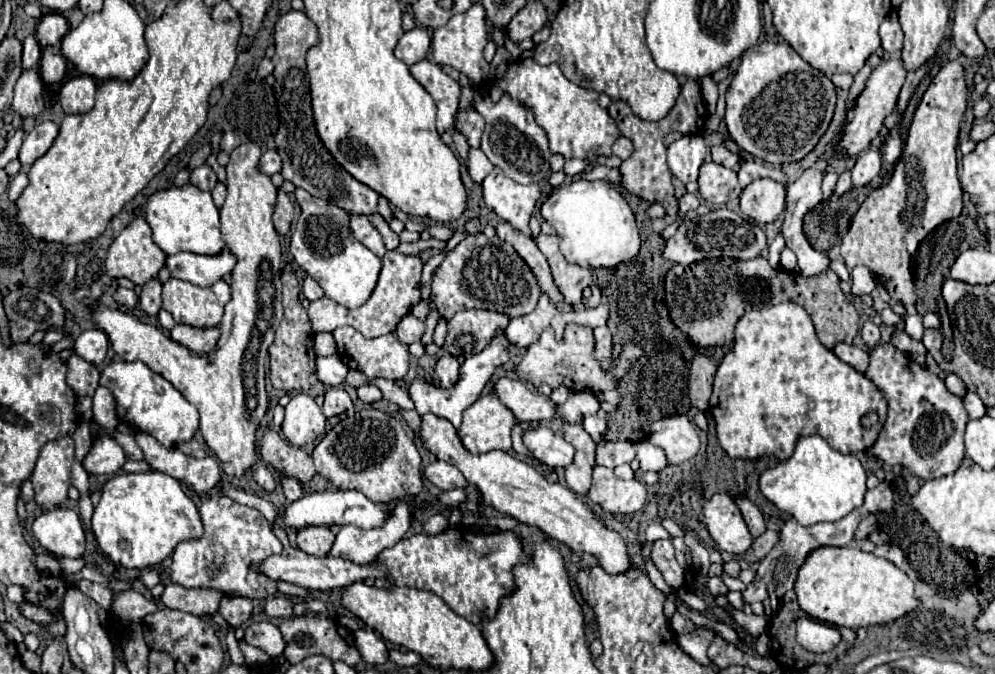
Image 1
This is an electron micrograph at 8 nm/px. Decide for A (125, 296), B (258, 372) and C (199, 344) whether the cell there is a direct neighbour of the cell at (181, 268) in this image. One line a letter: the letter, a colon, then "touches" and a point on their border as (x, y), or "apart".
A: apart
B: touches (232, 255)
C: apart

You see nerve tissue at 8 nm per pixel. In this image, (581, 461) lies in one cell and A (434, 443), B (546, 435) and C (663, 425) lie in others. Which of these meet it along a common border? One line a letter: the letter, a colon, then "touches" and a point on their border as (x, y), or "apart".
A: touches (572, 490)
B: touches (574, 449)
C: apart

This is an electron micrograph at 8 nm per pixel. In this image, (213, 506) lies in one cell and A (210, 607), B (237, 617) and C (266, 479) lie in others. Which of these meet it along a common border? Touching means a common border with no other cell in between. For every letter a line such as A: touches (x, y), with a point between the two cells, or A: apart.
A: touches (197, 587)
B: touches (236, 596)
C: apart

